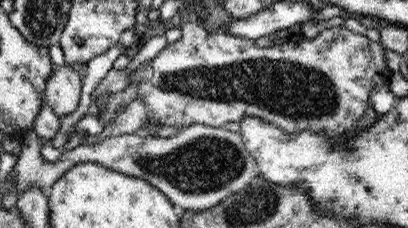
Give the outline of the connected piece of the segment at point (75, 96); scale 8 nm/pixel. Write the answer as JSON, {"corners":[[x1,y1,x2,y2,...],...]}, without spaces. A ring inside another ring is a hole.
{"corners":[[68,66,57,67,46,81,45,102,60,118,76,111,80,101,82,77]]}

